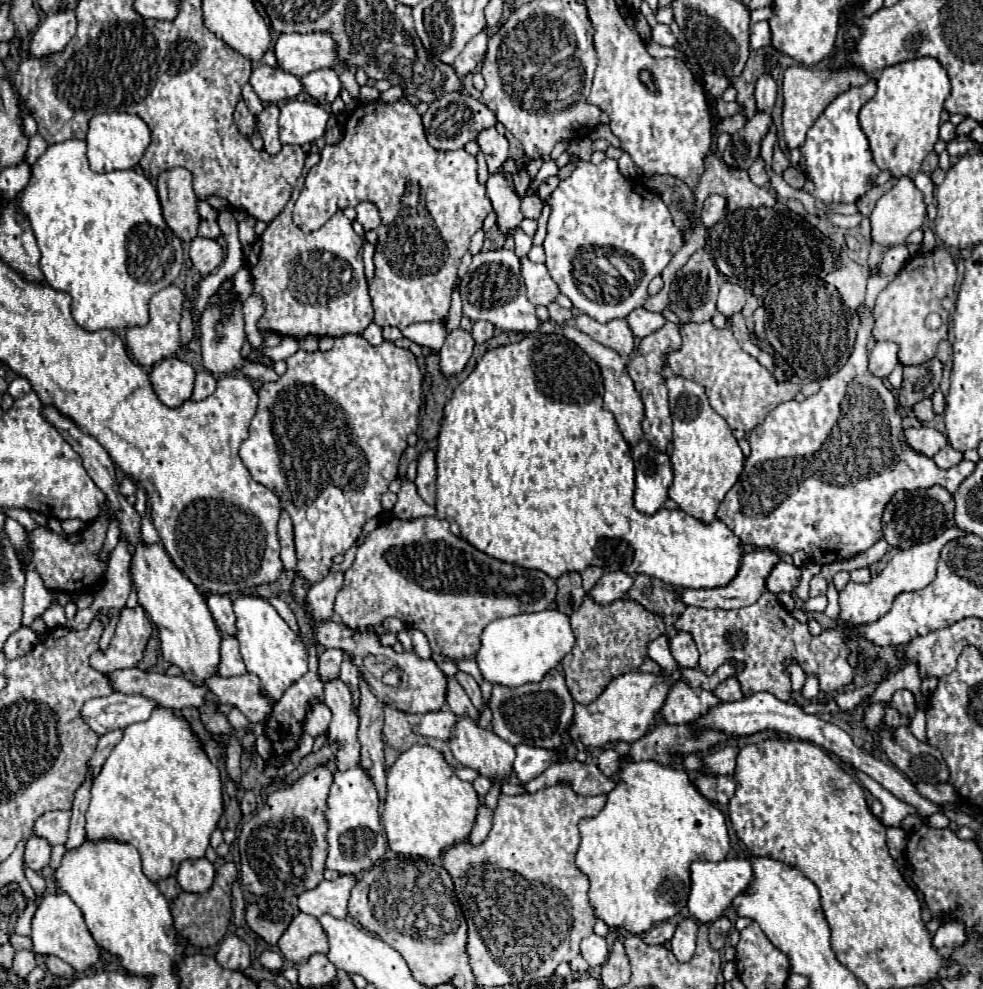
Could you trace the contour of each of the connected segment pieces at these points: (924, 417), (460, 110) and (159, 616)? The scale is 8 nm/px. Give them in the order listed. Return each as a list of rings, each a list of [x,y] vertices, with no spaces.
[[[923,399],[921,403],[917,403],[915,407],[915,415],[921,423],[929,423],[935,419],[935,413],[931,411],[931,399]]]
[[[453,91],[453,93],[447,93],[447,95],[435,99],[429,105],[427,113],[423,115],[423,125],[425,125],[427,141],[437,151],[463,149],[469,141],[475,141],[481,131],[493,127],[495,121],[497,121],[495,113],[485,103],[481,103],[479,99],[471,97],[465,91]]]
[[[139,541],[131,553],[131,579],[137,589],[137,601],[159,631],[163,657],[181,667],[183,675],[195,683],[215,675],[219,663],[221,635],[211,611],[195,585],[173,565],[161,543],[147,545]]]

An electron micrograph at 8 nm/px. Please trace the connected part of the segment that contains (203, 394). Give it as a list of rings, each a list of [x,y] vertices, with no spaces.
[[[201,371],[195,377],[195,389],[193,389],[191,399],[193,401],[203,401],[203,399],[207,399],[215,391],[215,387],[217,387],[215,377],[209,371]]]

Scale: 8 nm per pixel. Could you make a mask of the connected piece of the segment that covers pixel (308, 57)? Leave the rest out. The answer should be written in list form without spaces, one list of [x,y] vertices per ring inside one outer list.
[[[291,33],[281,35],[273,47],[279,69],[303,77],[321,67],[335,67],[335,43],[325,33]]]

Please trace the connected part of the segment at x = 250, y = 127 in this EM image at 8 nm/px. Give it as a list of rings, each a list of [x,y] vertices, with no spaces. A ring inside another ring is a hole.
[[[239,99],[237,107],[235,107],[235,123],[237,123],[239,131],[241,131],[243,135],[247,135],[247,137],[251,137],[251,133],[255,131],[255,117],[253,117],[253,113],[247,109],[247,105],[245,105],[243,99]]]

